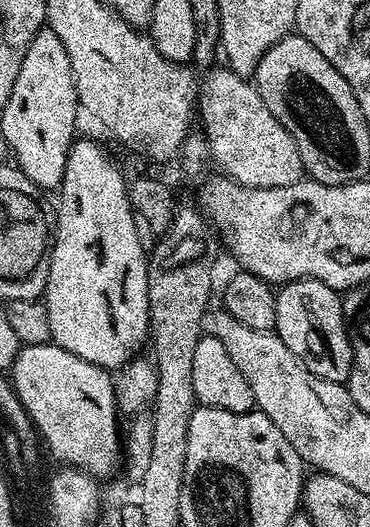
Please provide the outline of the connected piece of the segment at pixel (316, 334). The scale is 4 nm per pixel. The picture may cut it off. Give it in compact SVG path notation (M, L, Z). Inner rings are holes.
M305 279L290 281L275 290L275 333L310 367L314 375L331 381L347 382L352 370L352 339L344 315L344 302L335 289L326 283Z

